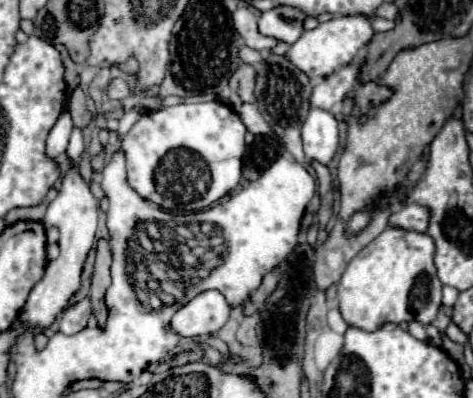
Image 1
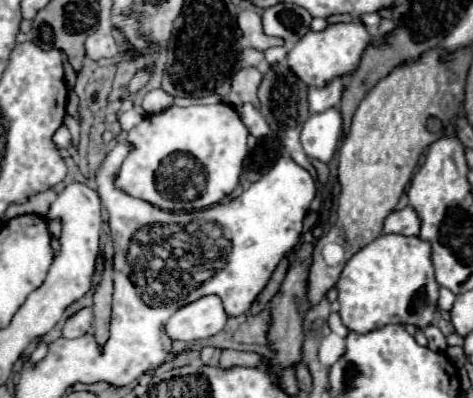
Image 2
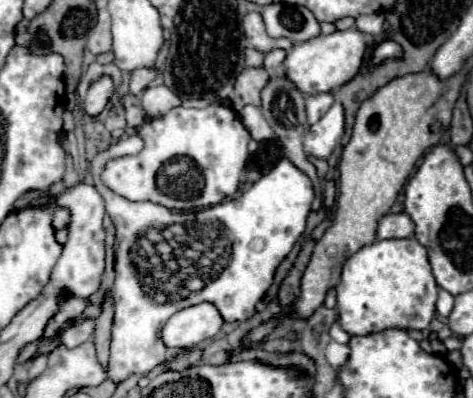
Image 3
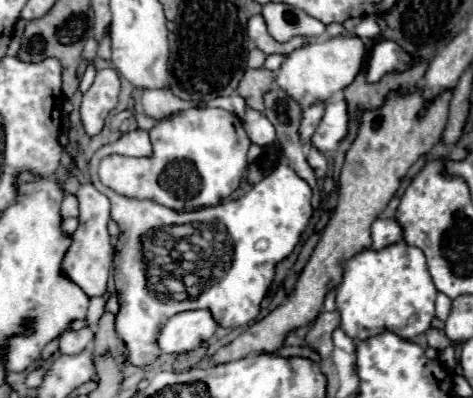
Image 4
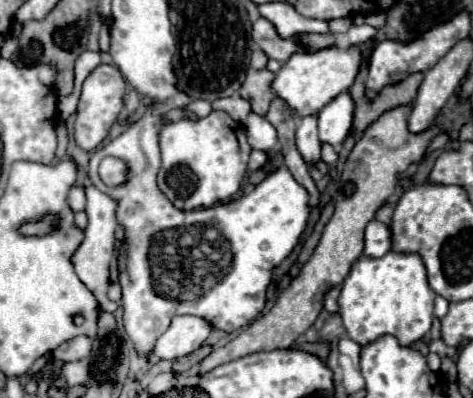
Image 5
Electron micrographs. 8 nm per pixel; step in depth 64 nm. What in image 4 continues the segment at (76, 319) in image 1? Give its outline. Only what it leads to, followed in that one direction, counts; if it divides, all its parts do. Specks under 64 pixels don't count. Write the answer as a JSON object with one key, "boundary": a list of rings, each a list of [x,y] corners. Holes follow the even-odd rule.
{"boundary":[[[88,326],[80,328],[76,332],[66,332],[60,338],[58,352],[60,354],[68,354],[68,356],[76,356],[76,354],[80,354],[82,350],[86,350],[92,344],[92,338],[94,338],[94,332]]]}

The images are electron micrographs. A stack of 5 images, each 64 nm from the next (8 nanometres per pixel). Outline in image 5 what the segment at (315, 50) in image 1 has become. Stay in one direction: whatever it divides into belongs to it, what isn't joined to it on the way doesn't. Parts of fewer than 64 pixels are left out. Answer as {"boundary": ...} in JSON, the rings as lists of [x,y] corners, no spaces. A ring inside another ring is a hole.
{"boundary":[[[352,46],[348,50],[324,48],[314,54],[296,54],[296,56],[290,56],[290,60],[284,62],[282,70],[276,74],[272,82],[272,92],[274,96],[286,102],[286,106],[292,110],[296,118],[312,116],[320,112],[330,100],[334,100],[340,92],[350,90],[350,86],[356,80],[358,66],[360,66],[358,46]]]}

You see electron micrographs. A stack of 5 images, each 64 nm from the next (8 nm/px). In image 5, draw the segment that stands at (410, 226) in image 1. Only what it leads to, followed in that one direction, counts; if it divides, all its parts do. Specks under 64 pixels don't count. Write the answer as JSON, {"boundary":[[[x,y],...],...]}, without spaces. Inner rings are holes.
{"boundary":[[[372,220],[364,232],[364,256],[380,258],[390,250],[390,228],[378,220]]]}

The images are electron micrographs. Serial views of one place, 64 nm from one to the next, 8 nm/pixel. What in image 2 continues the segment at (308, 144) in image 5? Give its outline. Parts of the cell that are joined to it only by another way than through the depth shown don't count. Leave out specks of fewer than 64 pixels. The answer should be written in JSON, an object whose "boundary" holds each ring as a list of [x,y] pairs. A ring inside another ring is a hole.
{"boundary":[[[344,78],[332,80],[332,84],[326,84],[324,88],[312,88],[308,92],[310,114],[320,114],[320,112],[332,108],[334,104],[340,104],[342,90],[344,90]]]}

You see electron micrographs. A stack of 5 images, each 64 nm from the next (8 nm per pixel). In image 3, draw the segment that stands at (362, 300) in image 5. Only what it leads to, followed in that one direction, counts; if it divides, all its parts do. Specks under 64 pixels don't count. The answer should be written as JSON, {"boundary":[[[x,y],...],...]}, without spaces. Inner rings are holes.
{"boundary":[[[412,238],[376,240],[350,256],[342,268],[338,292],[338,322],[350,336],[366,336],[386,328],[424,330],[434,318],[438,286],[426,258],[426,248]]]}

